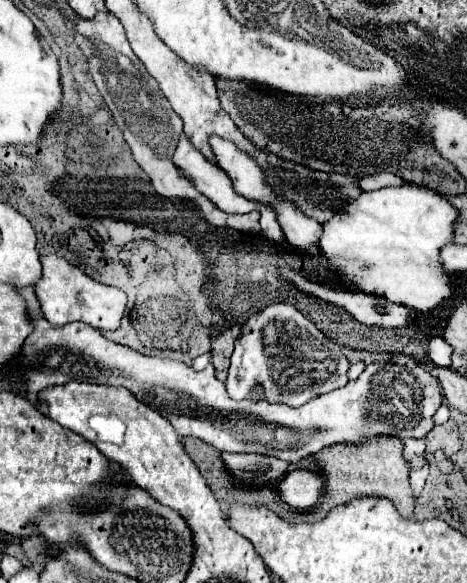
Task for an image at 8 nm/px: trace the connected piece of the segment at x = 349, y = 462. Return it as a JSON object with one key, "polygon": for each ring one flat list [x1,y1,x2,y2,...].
{"polygon":[[379,436,359,446,335,444,335,446,323,448,321,452,317,452,315,458,323,466,323,476,327,480,327,492,323,494,319,504,309,512,293,512,279,498,265,502,265,506,269,506,269,510,277,512,279,516,283,516,283,520,289,520,291,524,305,524,305,522,313,524,313,522,323,520,331,508,339,504,347,504,347,500,355,500,361,496,385,496,395,504,397,512,403,518,411,518,415,502,413,502,411,486,409,486,409,468,407,468,407,462,403,460,403,442,399,438]]}

